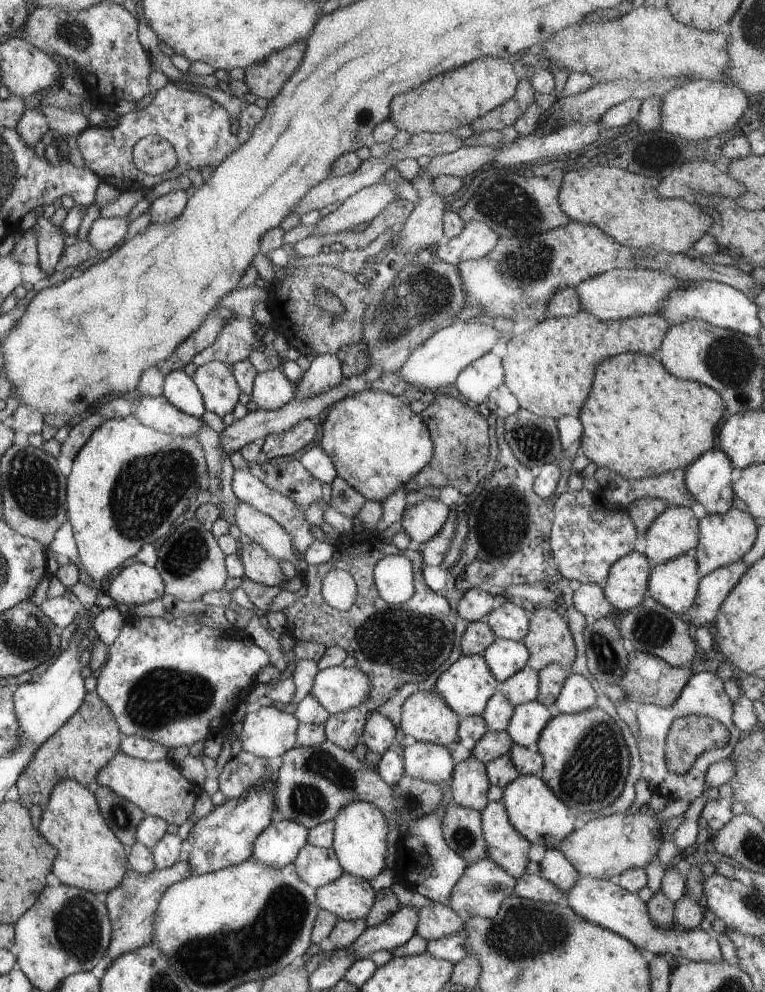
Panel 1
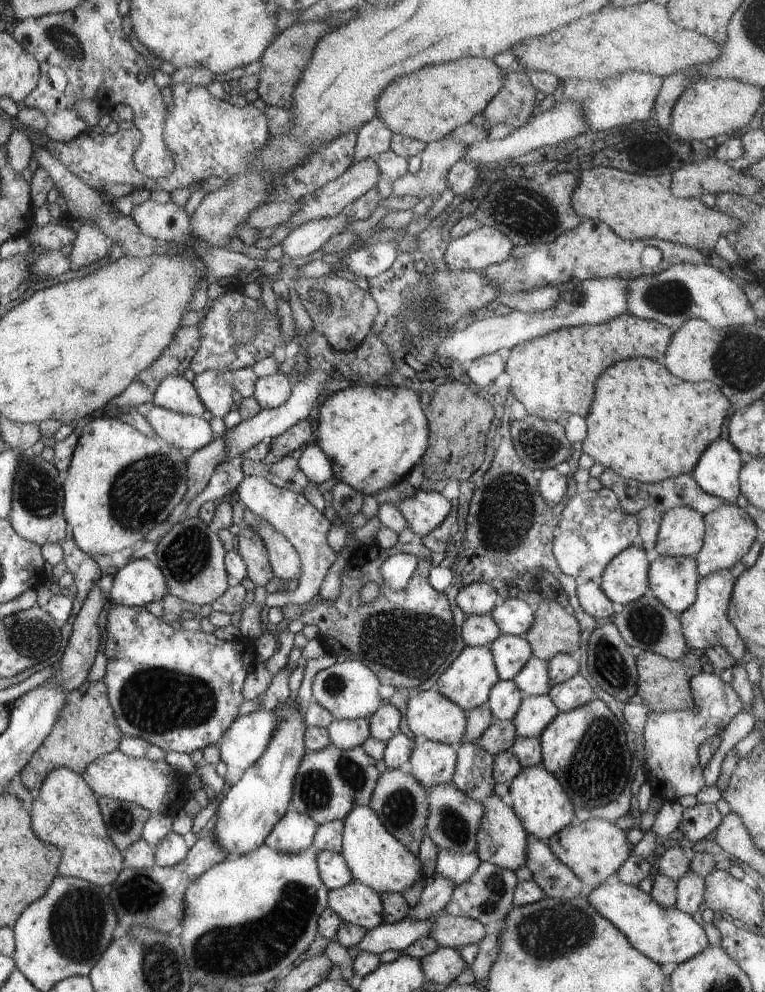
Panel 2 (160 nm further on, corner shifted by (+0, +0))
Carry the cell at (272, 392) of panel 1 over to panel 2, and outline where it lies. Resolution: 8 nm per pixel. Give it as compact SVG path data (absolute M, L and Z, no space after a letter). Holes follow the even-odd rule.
M280 373L261 377L255 382L253 396L262 409L282 406L292 394L293 381L292 376Z

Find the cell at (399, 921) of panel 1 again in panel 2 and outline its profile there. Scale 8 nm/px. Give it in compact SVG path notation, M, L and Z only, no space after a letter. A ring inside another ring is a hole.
M434 873L427 878L426 886L422 892L419 903L411 908L410 915L417 919L425 919L432 915L437 915L445 910L445 906L451 901L454 889L457 884L440 873Z

